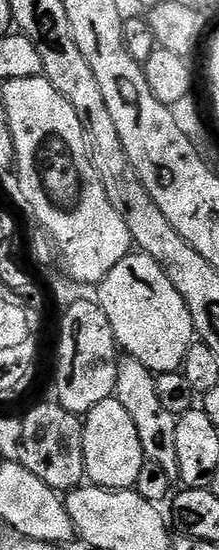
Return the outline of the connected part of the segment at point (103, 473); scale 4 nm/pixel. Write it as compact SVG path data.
M114 397L101 401L101 405L93 405L93 409L88 411L83 419L83 452L85 453L85 469L87 470L86 478L96 487L104 487L110 491L125 491L134 488L137 477L141 477L141 469L145 462L145 456L141 449L141 437L137 437L137 428L133 426L132 419L129 418L129 412L125 410L125 405Z

